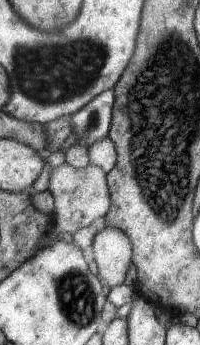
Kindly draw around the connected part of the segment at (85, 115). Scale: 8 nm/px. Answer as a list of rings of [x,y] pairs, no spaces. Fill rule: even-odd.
[[[114,89],[104,90],[93,101],[72,114],[72,133],[79,137],[77,144],[88,148],[93,142],[108,135],[114,102]]]

